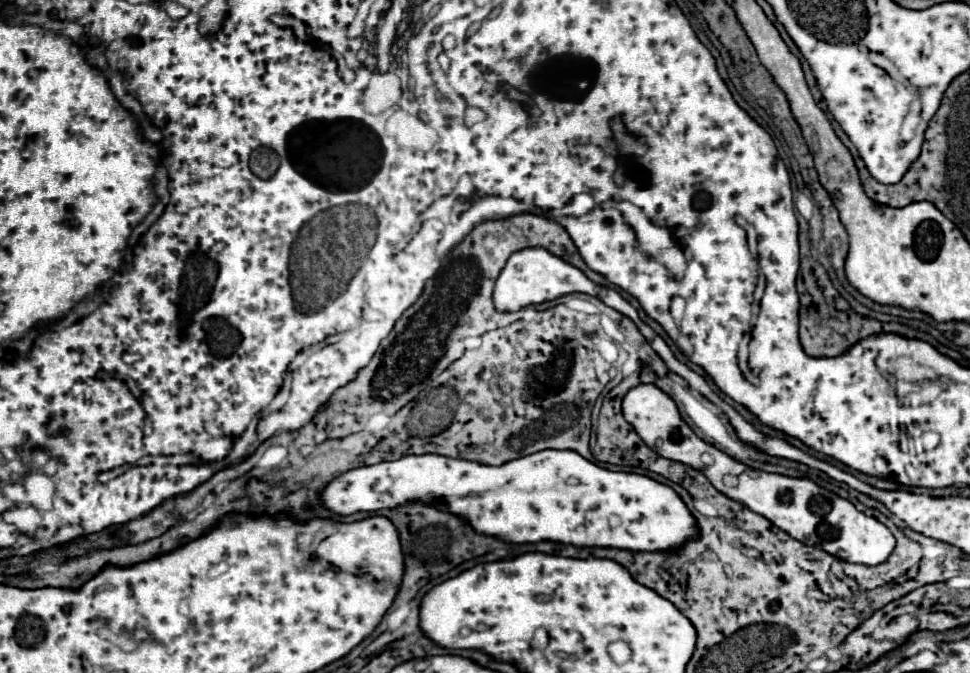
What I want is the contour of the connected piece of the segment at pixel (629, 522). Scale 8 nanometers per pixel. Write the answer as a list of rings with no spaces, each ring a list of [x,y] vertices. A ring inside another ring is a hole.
[[[541,450],[531,456],[509,460],[501,466],[447,458],[439,454],[403,456],[395,462],[363,466],[337,476],[321,490],[319,500],[327,510],[337,516],[349,516],[355,512],[377,512],[385,508],[391,510],[397,506],[423,502],[459,516],[479,534],[495,536],[513,544],[551,540],[561,544],[573,544],[577,548],[601,546],[633,552],[677,552],[687,542],[701,538],[701,530],[697,526],[695,516],[689,512],[687,504],[671,486],[633,472],[605,470],[585,460],[573,450]]]

